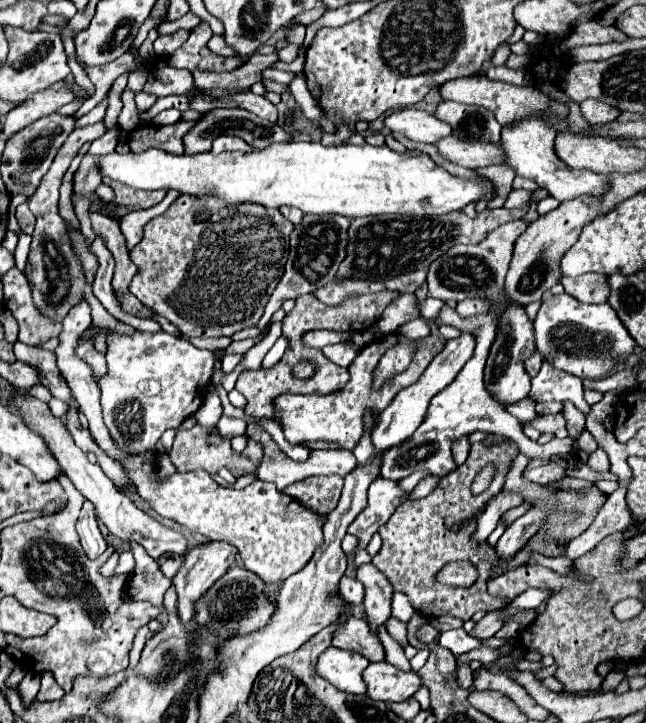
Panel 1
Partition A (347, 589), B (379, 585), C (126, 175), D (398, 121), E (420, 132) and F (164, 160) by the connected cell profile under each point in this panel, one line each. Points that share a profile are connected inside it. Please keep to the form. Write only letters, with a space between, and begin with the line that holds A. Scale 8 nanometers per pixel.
A
B
C F
D E

